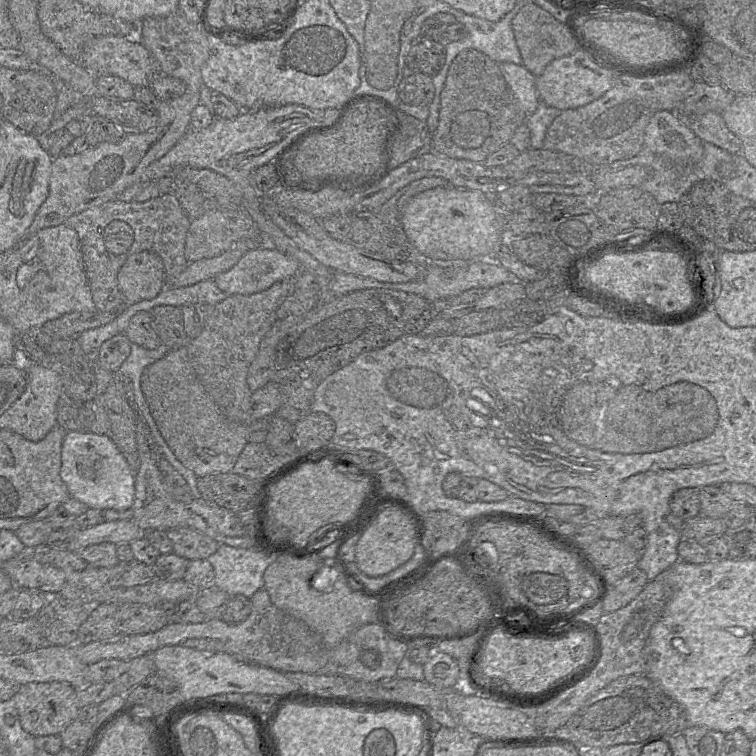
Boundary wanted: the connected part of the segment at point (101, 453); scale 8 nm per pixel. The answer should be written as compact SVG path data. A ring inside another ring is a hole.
M86 431L66 432L61 450L60 477L66 484L72 498L97 510L127 510L132 508L135 495L134 472L117 448L110 435L98 435Z

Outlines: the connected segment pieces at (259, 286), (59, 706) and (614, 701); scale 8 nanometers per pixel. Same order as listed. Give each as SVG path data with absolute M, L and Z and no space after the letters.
M263 245L247 251L228 271L218 274L213 281L217 287L228 295L251 295L262 292L274 283L294 278L300 272L299 263L271 245Z
M42 682L22 685L13 697L23 729L34 737L60 735L77 719L77 690L68 683Z
M646 674L619 677L589 697L558 733L576 741L583 749L639 743L658 735L681 734L689 721L685 709Z

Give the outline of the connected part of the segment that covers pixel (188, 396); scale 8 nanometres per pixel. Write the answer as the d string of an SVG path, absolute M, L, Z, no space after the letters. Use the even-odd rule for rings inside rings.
M186 347L171 349L148 366L140 380L141 391L155 423L177 460L197 477L229 473L247 442L247 424L226 418L196 374Z

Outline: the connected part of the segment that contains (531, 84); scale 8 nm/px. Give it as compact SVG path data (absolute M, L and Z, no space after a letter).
M511 62L499 63L501 72L514 97L527 116L532 115L540 102L536 78L523 65Z

